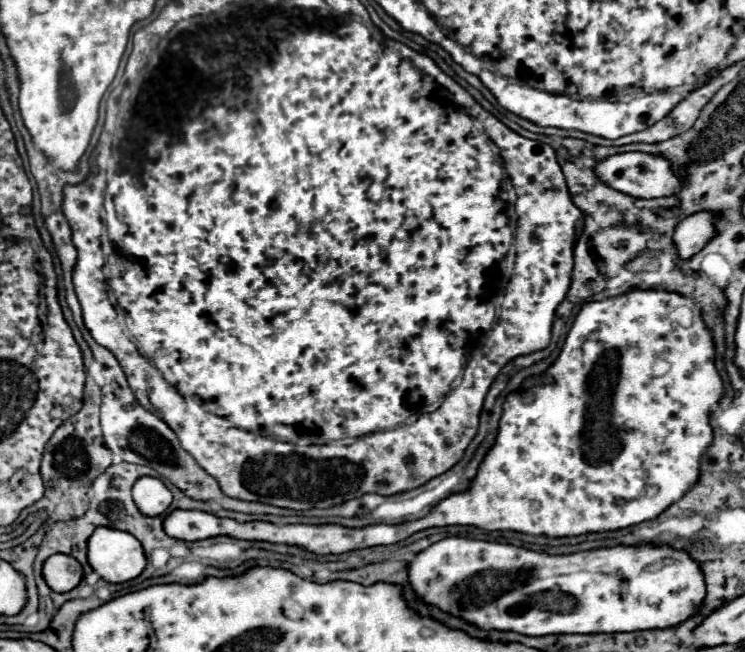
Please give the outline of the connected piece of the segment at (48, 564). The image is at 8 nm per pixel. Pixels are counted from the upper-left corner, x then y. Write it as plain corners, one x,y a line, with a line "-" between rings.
53,554
43,564
43,578
51,590
69,592
81,582
83,570
81,570
81,564
73,556

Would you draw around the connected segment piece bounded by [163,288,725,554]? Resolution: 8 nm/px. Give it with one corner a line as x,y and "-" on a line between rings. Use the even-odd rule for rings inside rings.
633,288
617,298
607,298
601,302
585,302
579,310
579,314
575,316
575,322
569,330
569,336
563,344
561,354
557,356
557,360
545,370
543,376
535,376
531,378
531,388
527,390
517,390
511,392
505,398
503,404
503,416
499,420
499,430
495,436
493,446
487,450
487,454
483,456
475,478
471,480
471,486
465,492
457,492
447,496
445,500
441,500
437,506
431,508
431,512
425,518
419,518
415,522
403,522
397,526
389,526
389,524
371,524
371,526
363,526
363,528
345,528
339,524
287,524
287,526
277,526
277,524
269,524
269,522
237,522
233,518
219,518
215,514
209,512
201,512
201,510
173,510
171,514
167,514
167,518
163,520
163,528
167,532
167,536
171,538
179,538
179,540
187,540
187,542
195,542
195,540
203,540
203,538
211,538
211,536
231,536
231,538
241,538
241,540
263,540
263,542
275,542
275,544
295,544
301,546
313,554
341,554
341,552
349,552
349,550
357,550
357,548
369,548
369,546
387,546
387,544
395,544
401,542
405,538
409,538
411,534
425,530
425,528
433,528
433,526
451,526
451,524
461,524
461,526
477,526
483,530
513,530
513,532
523,532
523,534
547,534
547,536
579,536
579,534
587,534
587,532
607,532
607,530
619,530
619,528
627,528
645,520
653,520
657,518
667,506
671,506
673,502
677,502
679,498
683,498
687,494
687,490
699,482
699,460
701,456
707,452
707,448
713,444
713,428
711,428
711,408
719,404
721,396
725,394
723,388
723,380
715,368
715,344
713,344
713,332
711,328
705,324
703,316
701,316
701,306
687,296
681,296
677,292
667,292
667,290
641,290
641,288
-
677,306
691,306
695,318
693,318
693,326
691,328
683,328
673,320
663,320
659,318
661,314
677,308
-
659,360
665,360
665,364
669,366
669,372
663,376
655,374
655,366

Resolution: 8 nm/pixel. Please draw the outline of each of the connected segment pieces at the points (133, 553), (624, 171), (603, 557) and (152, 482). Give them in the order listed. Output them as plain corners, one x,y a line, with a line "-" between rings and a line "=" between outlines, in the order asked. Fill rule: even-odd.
99,526
87,540
89,564
107,582
127,582
137,578
145,564
141,542
129,532
=
625,152
605,158
595,166
595,174
607,182
611,188
625,192
635,198
663,198
673,196
683,188
683,178
673,172
673,162
663,158
661,154
647,154
647,152
=
443,538
419,552
409,566
409,582
425,602
439,606
453,616
461,616
483,630
515,630
527,636
543,634
597,634
597,632
635,632
671,628
701,610
707,584
701,564
683,548
669,544
611,546
587,552
551,556
513,544
485,542
473,538
-
543,594
555,594
553,604
543,604
=
143,476
133,486
133,500
145,516
163,514
169,508
171,498
171,490
159,478

